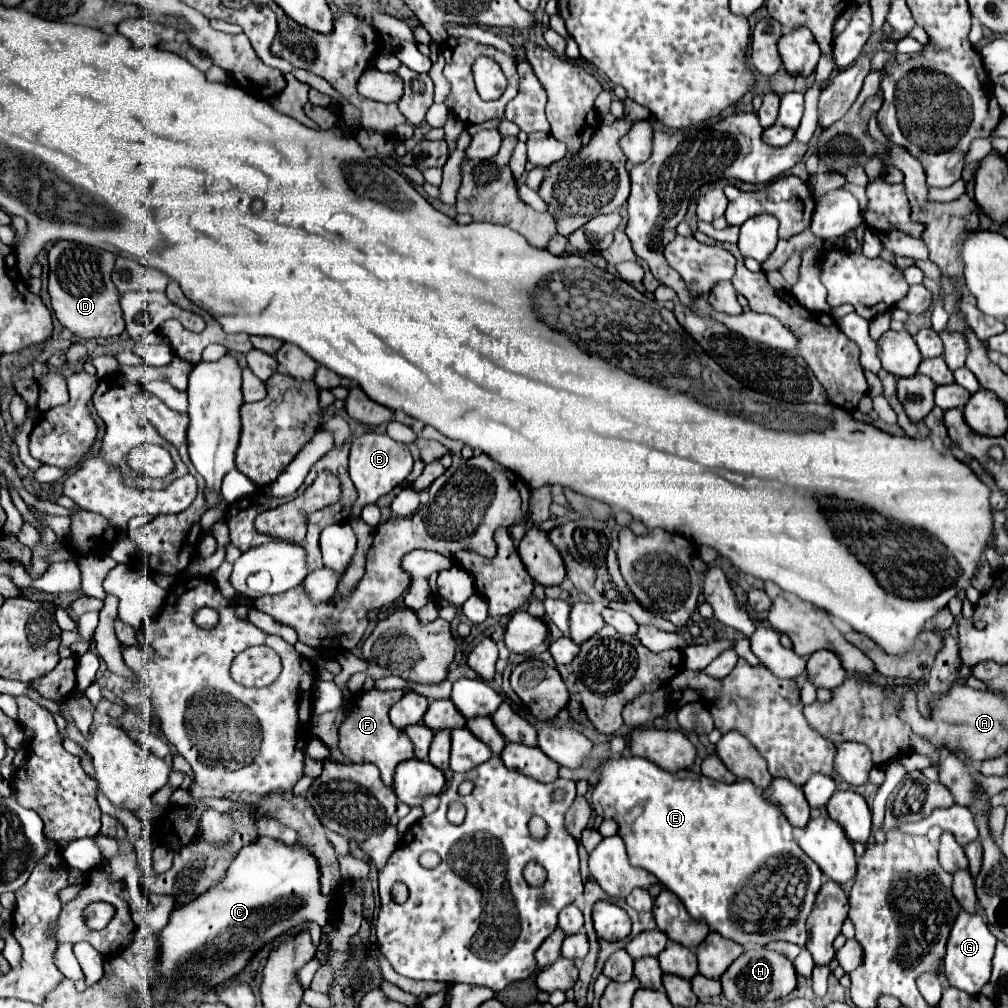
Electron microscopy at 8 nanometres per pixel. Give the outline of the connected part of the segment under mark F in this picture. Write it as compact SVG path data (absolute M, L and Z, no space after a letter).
M375 688L355 696L355 700L349 704L347 718L339 730L339 748L341 748L343 756L355 764L361 764L361 762L375 764L381 770L381 780L387 786L393 786L395 766L403 760L413 758L413 742L409 740L409 736L405 736L403 730L395 728L389 720L389 708L395 702L399 702L401 696L403 696L403 690L383 692L383 690L375 690Z

